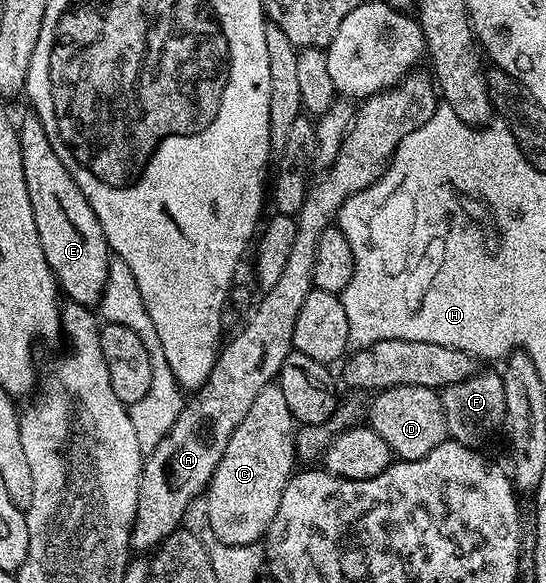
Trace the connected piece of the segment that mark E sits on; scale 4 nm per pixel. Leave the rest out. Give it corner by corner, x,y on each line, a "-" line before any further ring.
27,112
22,119
17,119
16,129
24,164
24,184
28,188
28,200
32,200
32,216
36,216
36,232
40,236
40,248
44,248
44,260
48,260
59,291
69,301
97,307
112,257
104,228
100,228
100,220
96,220
96,212
92,212
92,204
88,204
80,184
72,180
72,172
64,168
64,160
56,156
56,148
52,148
38,115

